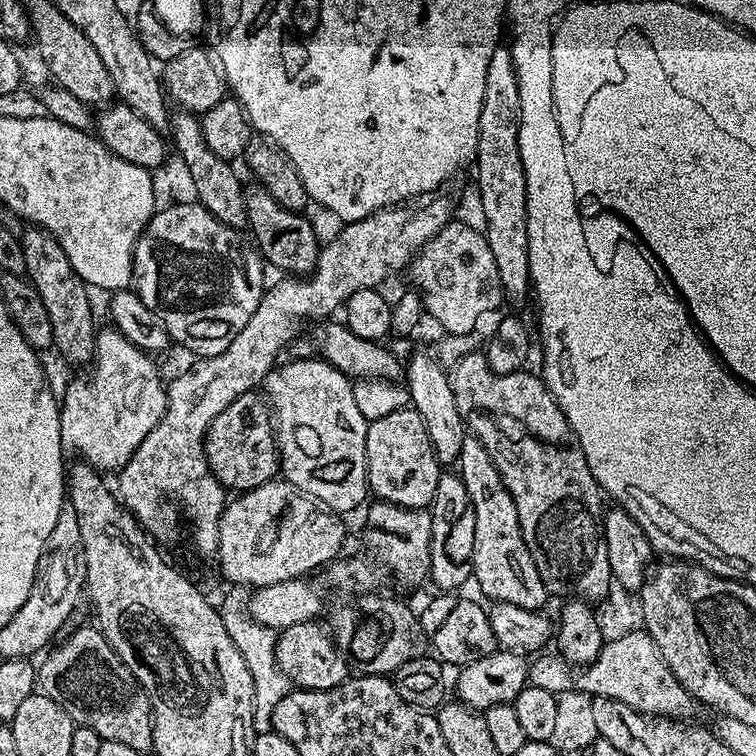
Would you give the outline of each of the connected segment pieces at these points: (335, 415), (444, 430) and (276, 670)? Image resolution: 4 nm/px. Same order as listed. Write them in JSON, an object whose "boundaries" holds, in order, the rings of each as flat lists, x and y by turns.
{"boundaries":[[[292,358,289,361,289,364,281,363,273,368,262,385,270,401,271,411,274,413,276,446,280,449,279,471,283,479,298,486,298,490,311,496,325,509,337,514,352,512,360,503,363,505,370,496,368,471,366,470,366,434,370,421,362,418,358,406,354,406,353,381,343,376,327,360]],[[419,350,413,351,406,360,406,389,411,407,422,414,422,422,426,422,426,434,430,434,432,449,441,465,452,466,459,461,462,442,466,435,466,421,459,412,454,400,454,390,449,373,440,364,435,355]],[[232,590,232,593,228,596,229,612,225,611,223,613,224,625,234,642,234,646,238,646,238,654,242,654,242,658,246,662,246,670,250,670,250,678,254,682,252,732,256,734,271,732,274,709,278,706,278,702,282,702,282,698,286,698,290,685,286,674,282,674,282,670,276,661,277,629,268,628,265,624,259,624,253,616,249,616,245,611,245,593,240,592,243,591]]]}

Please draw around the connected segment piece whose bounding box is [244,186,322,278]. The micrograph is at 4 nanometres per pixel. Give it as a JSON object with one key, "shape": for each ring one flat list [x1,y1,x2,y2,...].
{"shape":[[256,186,245,191,244,205,246,206,246,218,248,228,252,232,251,239,258,249,261,257,269,265,281,268,281,273,291,274,296,278,303,278,315,269,316,260,320,257,321,241,316,241,316,232,312,224,307,220,307,215,286,210,286,206,278,206,266,190]]}

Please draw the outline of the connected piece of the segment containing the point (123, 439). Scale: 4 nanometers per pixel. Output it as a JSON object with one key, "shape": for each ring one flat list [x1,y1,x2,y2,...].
{"shape":[[111,326,101,327,96,334,94,354,85,376,76,376,64,388,64,396,59,397,60,437,65,453,77,452,101,474,119,473,125,462,138,450,142,438,158,426,168,408,168,394,165,381,160,381,160,372,149,353,134,346,120,332]]}

